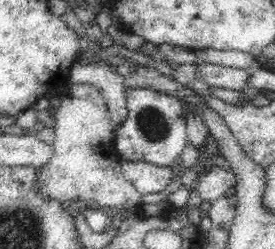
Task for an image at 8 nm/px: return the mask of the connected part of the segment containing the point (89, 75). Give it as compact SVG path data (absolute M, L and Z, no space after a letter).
M98 61L92 66L71 65L67 81L69 84L90 85L98 89L112 116L114 127L127 115L125 77L108 61Z

